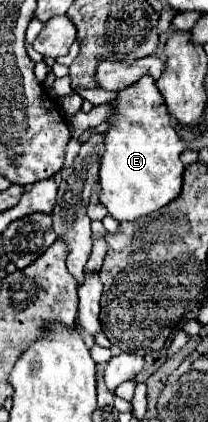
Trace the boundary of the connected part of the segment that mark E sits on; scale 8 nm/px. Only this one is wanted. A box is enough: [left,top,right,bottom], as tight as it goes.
[99,75,185,221]

